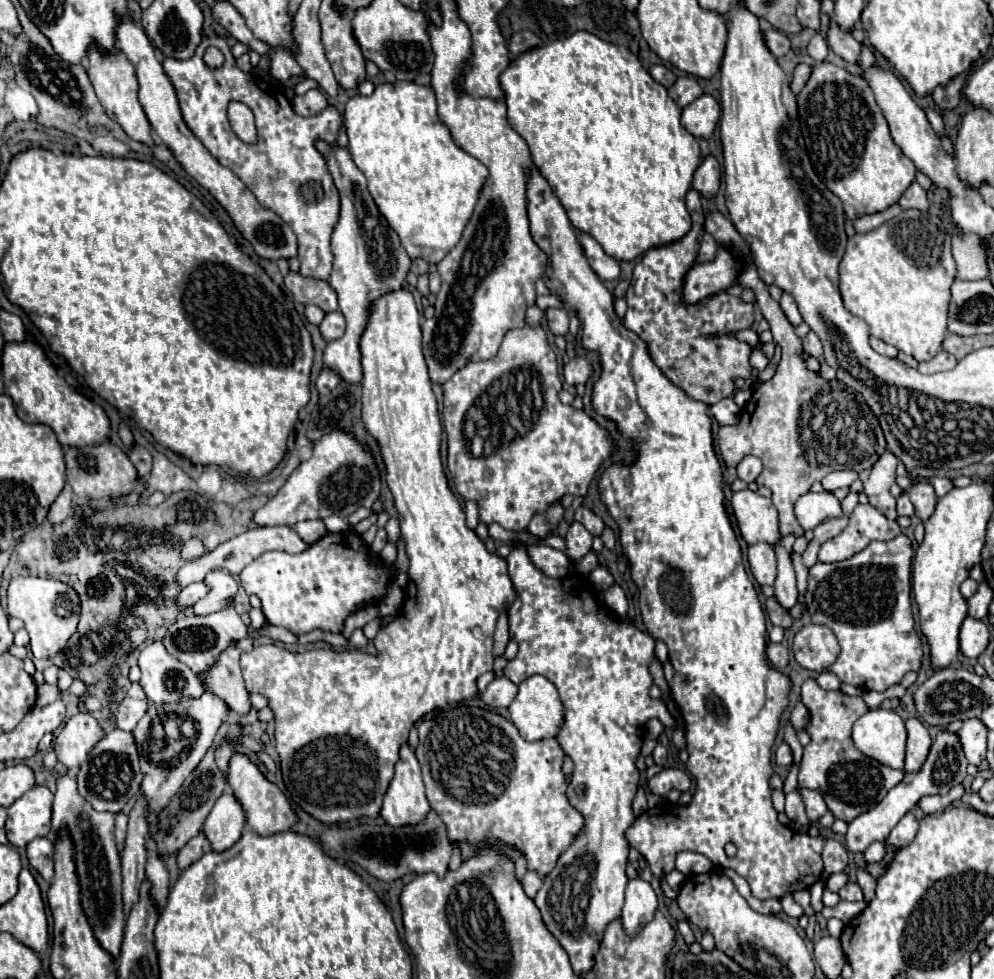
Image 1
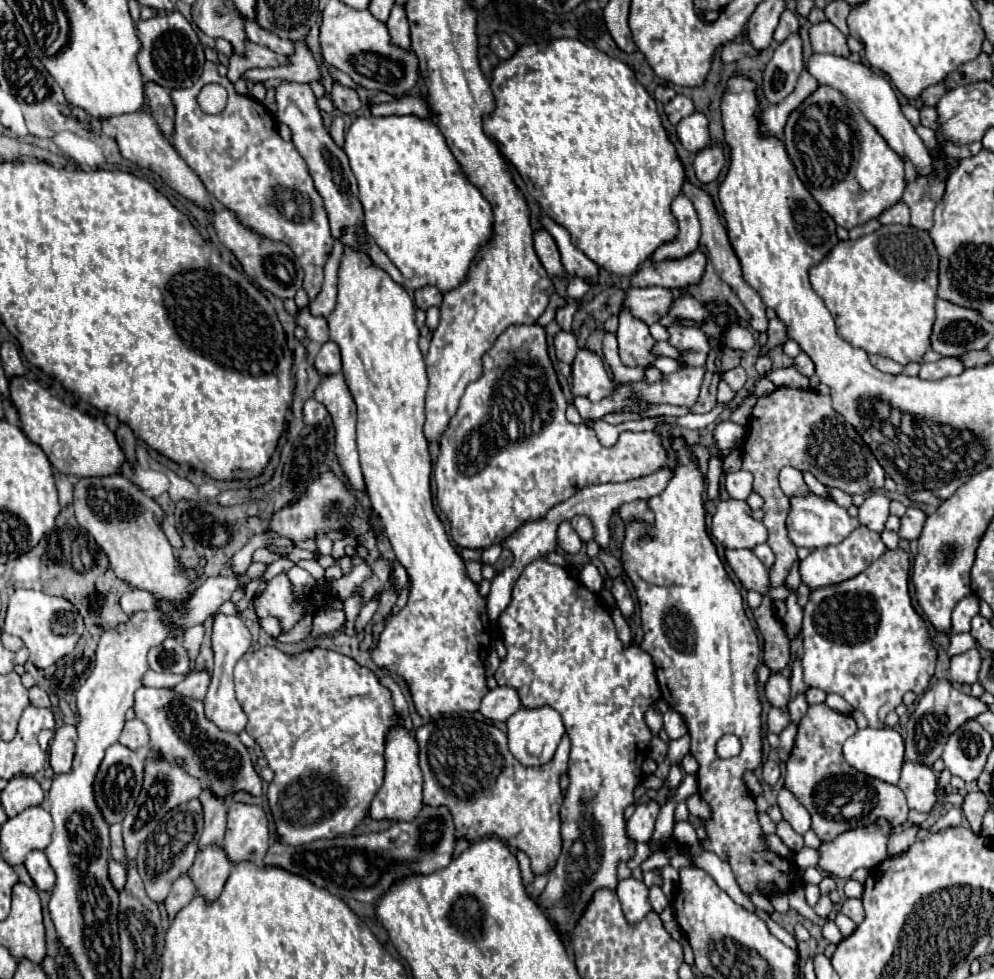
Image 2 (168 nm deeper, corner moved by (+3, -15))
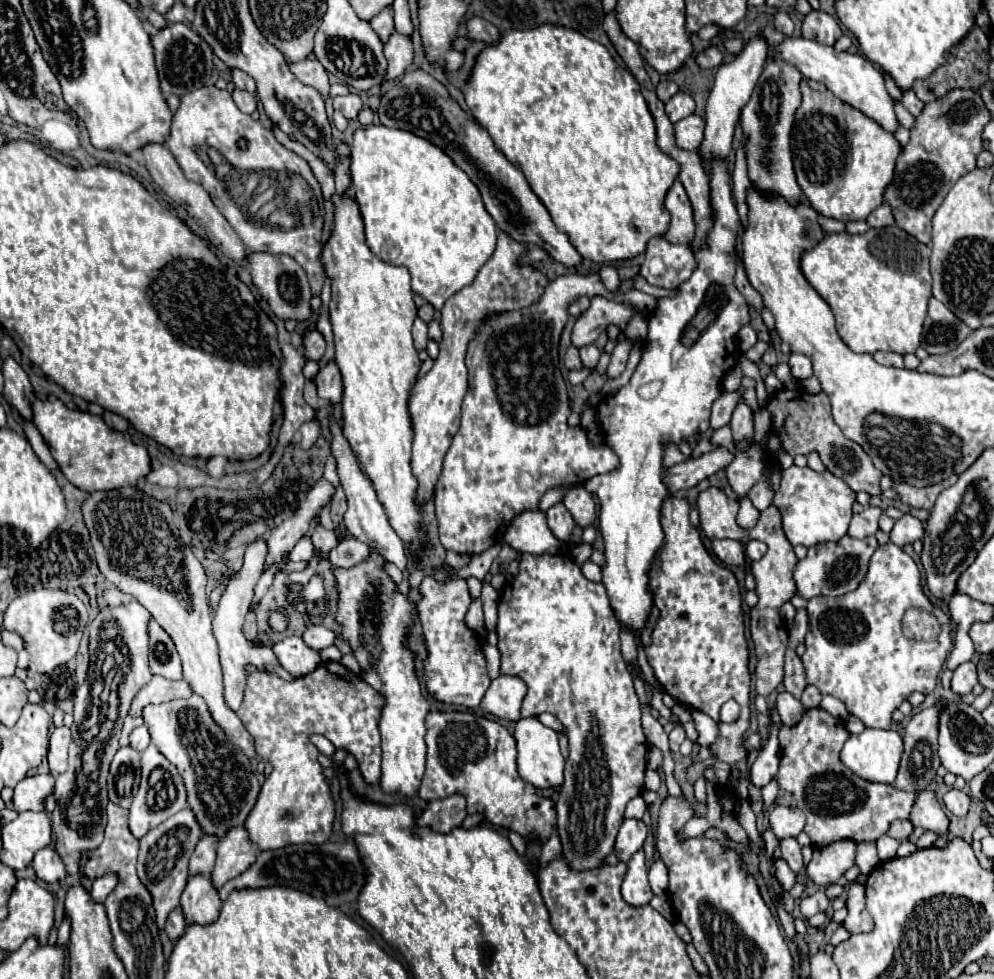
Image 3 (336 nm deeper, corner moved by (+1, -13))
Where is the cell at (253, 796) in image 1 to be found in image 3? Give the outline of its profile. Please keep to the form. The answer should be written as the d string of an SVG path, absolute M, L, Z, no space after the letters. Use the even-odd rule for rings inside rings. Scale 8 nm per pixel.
M244 825L232 827L218 843L218 859L212 871L212 883L220 889L228 879L238 877L256 861L260 847L248 839L248 831Z

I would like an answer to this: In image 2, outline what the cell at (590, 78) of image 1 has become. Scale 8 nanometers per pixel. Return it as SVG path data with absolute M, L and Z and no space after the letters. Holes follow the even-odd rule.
M562 37L562 39L554 39L548 45L520 45L518 51L510 59L500 61L500 65L496 65L492 69L490 89L492 89L496 107L494 107L494 111L490 115L482 117L482 127L484 127L486 137L492 143L496 143L496 147L506 157L506 161L512 163L512 167L520 175L522 183L526 185L526 193L538 201L538 205L542 207L544 213L548 213L550 219L554 219L558 225L562 225L564 229L570 231L570 235L574 239L574 245L588 259L592 259L598 267L602 267L606 271L612 271L616 275L634 275L638 271L638 267L662 243L668 243L670 239L676 237L678 225L676 225L676 219L674 219L674 215L670 211L670 203L674 201L674 197L680 195L680 189L682 189L682 183L684 183L684 167L682 167L682 161L678 159L676 147L668 139L668 131L662 125L662 119L660 119L660 115L656 111L654 99L636 81L634 71L626 63L622 63L622 61L618 61L614 57L608 57L606 53L598 51L596 47L584 45L578 39Z

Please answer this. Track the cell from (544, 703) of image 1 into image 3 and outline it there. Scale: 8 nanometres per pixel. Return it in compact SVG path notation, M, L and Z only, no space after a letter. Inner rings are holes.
M538 717L518 719L514 727L514 739L518 747L518 773L524 781L536 785L538 789L548 789L554 785L562 785L562 771L564 771L564 757L558 745L558 733L540 723Z

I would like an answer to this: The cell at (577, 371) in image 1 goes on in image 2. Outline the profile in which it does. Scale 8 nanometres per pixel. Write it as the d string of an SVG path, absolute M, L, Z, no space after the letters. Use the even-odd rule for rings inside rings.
M580 349L572 363L572 393L578 397L586 397L592 403L598 403L606 395L612 393L614 383L608 377L602 359L590 349Z

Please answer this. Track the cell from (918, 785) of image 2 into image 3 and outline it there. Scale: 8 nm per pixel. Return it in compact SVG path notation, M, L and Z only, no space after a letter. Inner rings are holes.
M922 789L916 793L916 801L910 813L910 823L914 827L922 827L928 831L940 833L940 839L934 843L936 847L946 845L946 831L948 831L948 817L940 807L936 793L930 789Z

